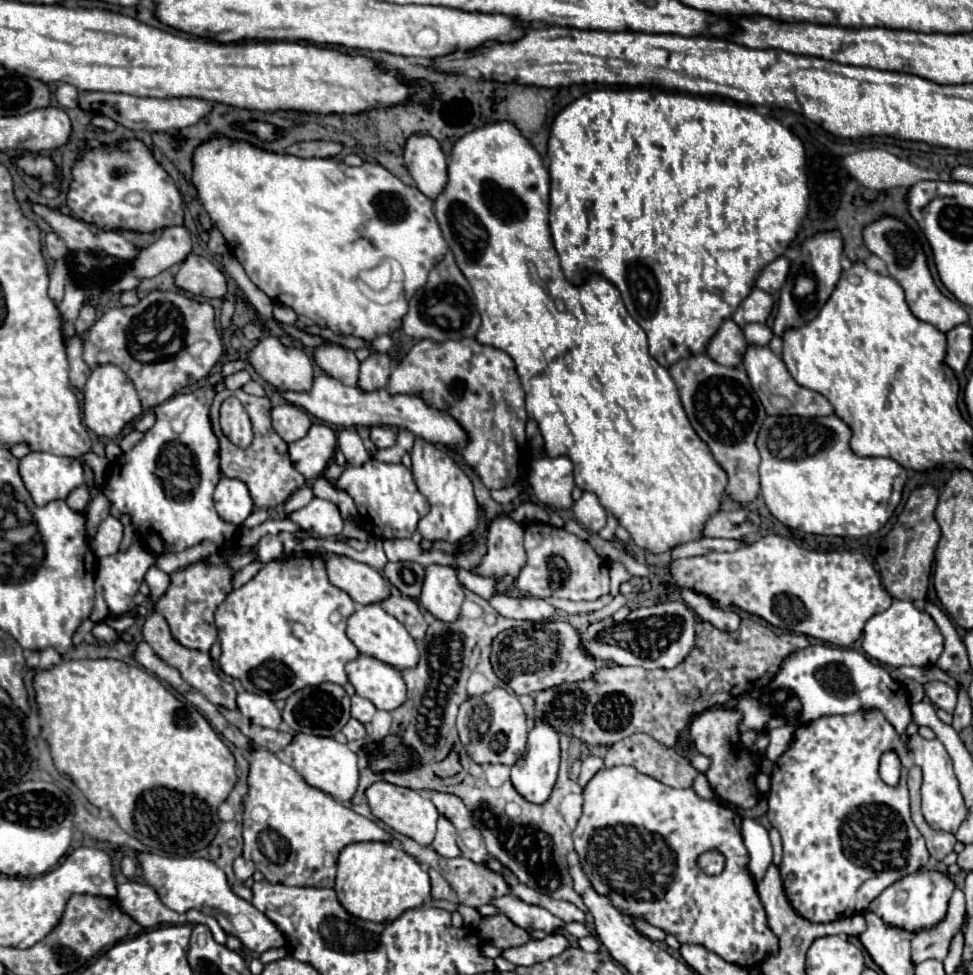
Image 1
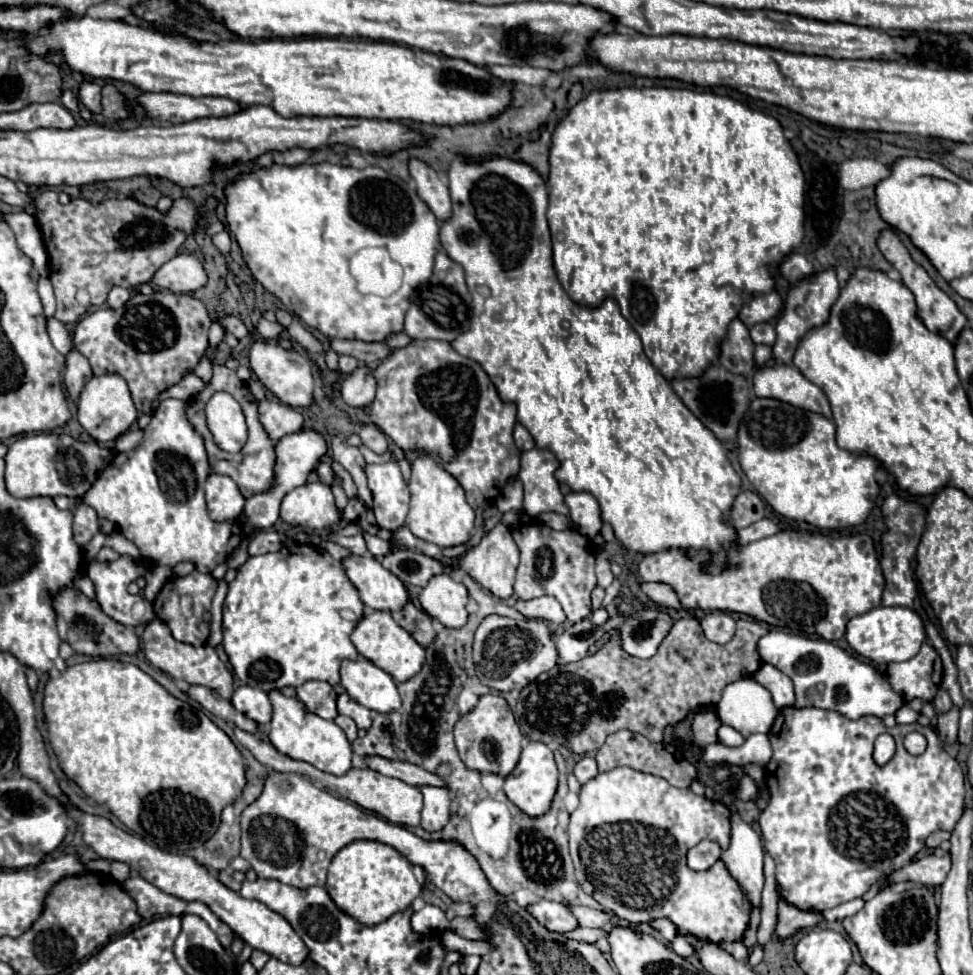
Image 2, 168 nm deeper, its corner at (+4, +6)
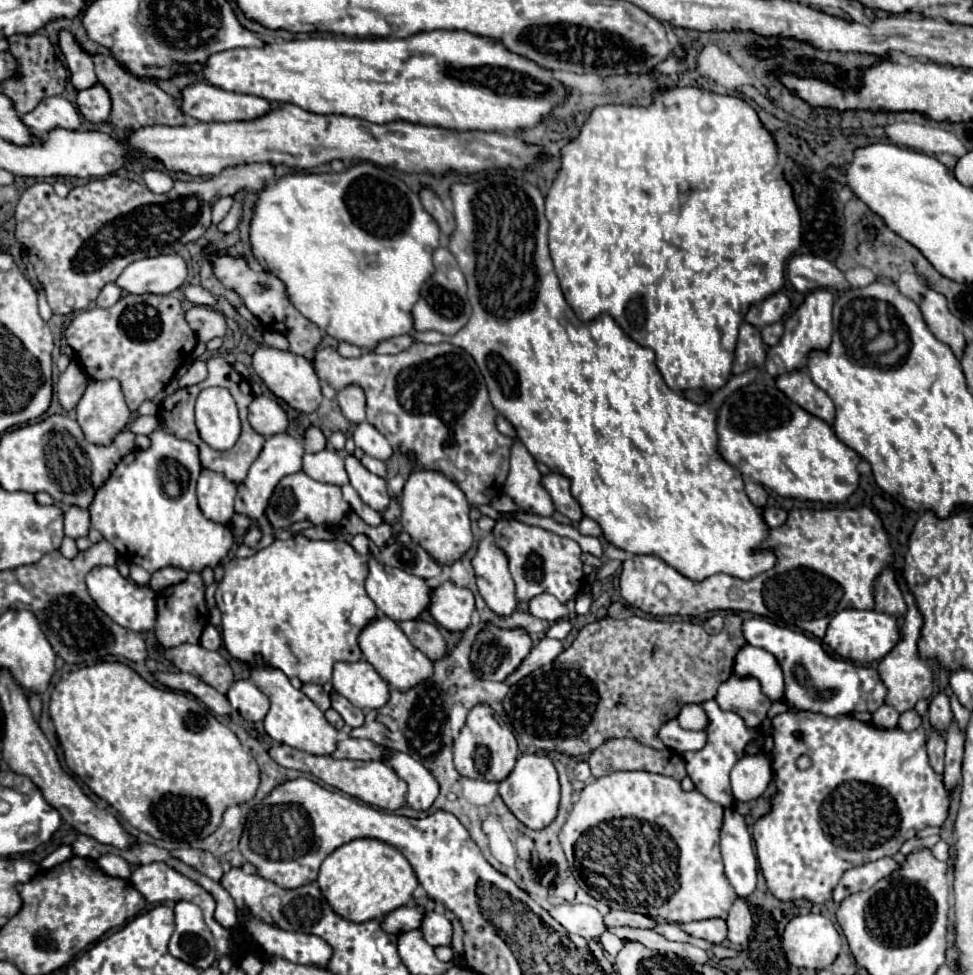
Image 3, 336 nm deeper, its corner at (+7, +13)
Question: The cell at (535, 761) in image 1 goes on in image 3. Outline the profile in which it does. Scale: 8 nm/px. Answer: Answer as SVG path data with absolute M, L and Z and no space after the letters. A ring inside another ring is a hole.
M519 754L513 772L499 782L499 794L507 808L529 828L539 830L553 822L559 808L559 780L557 770L547 754Z

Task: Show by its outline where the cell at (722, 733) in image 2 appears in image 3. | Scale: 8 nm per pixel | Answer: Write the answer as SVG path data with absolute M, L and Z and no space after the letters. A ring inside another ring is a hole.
M707 700L701 706L707 712L707 718L709 718L709 724L705 728L705 732L707 732L707 744L705 744L705 748L701 748L697 752L685 752L683 760L685 760L685 766L687 766L687 774L691 776L695 788L701 794L705 794L709 800L713 800L713 802L729 808L735 802L731 786L729 786L729 772L735 766L735 762L745 756L745 746L753 738L759 736L759 730L747 730L743 718L739 718L739 714L719 710L719 706L717 706L715 700Z

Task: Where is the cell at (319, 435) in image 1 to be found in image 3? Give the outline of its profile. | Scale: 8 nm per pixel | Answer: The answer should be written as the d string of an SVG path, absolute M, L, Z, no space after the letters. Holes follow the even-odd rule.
M283 432L283 434L275 434L271 438L265 440L265 446L259 454L259 458L253 462L247 478L237 486L237 498L235 498L235 512L237 514L245 514L249 516L253 522L257 522L261 516L265 516L269 498L275 490L275 486L279 484L279 480L283 476L289 474L297 474L301 472L301 462L303 462L303 454L305 454L305 446L301 440L297 440L295 436Z

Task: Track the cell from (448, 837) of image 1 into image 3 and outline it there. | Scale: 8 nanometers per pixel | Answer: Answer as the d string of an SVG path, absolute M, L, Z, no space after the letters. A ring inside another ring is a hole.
M391 752L391 758L385 764L389 764L399 778L407 782L407 804L413 810L429 810L439 796L439 782L435 776L409 754L401 752Z

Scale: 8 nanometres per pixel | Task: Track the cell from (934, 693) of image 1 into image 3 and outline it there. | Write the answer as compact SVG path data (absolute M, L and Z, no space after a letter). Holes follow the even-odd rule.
M939 692L933 696L931 704L929 704L929 720L931 720L931 726L939 732L945 732L945 728L949 726L953 718L953 712L951 712L951 706L949 706L949 698L947 694Z

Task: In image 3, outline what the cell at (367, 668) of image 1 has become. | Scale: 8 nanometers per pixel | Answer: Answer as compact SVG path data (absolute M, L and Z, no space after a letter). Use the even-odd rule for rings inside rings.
M337 662L333 668L333 688L353 706L383 708L389 702L389 684L367 662Z

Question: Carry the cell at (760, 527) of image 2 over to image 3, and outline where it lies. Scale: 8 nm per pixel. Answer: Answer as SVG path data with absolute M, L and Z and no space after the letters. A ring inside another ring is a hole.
M765 508L765 510L763 510L763 520L765 520L765 524L767 524L769 528L781 526L781 524L785 522L785 518L787 518L787 512L781 510L781 508Z

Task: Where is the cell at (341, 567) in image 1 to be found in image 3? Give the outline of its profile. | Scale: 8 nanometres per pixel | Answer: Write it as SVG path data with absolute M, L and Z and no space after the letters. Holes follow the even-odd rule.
M369 558L369 564L367 566L369 566L369 574L365 578L367 594L375 602L375 606L383 614L387 614L391 620L395 620L395 622L411 620L411 618L417 618L423 608L427 608L431 590L425 586L425 580L423 578L415 578L413 574L407 574L407 572L403 572L399 568L385 566L383 562L379 562L375 558Z

